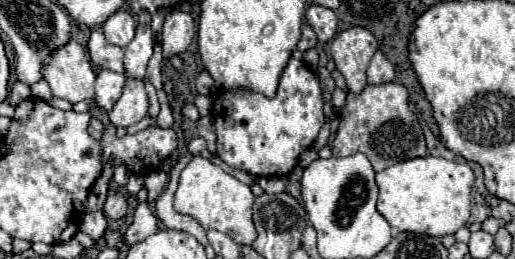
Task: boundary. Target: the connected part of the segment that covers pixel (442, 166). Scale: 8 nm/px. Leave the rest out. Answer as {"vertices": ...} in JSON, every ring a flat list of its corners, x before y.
{"vertices":[[426,156,426,158,414,158,406,162,398,162,382,172,376,174,378,184,378,212,400,232,416,232,416,234,428,234,428,236,446,236,456,234,458,228,466,226,470,218,470,190,472,190,474,174,468,164,456,164,446,158]]}

